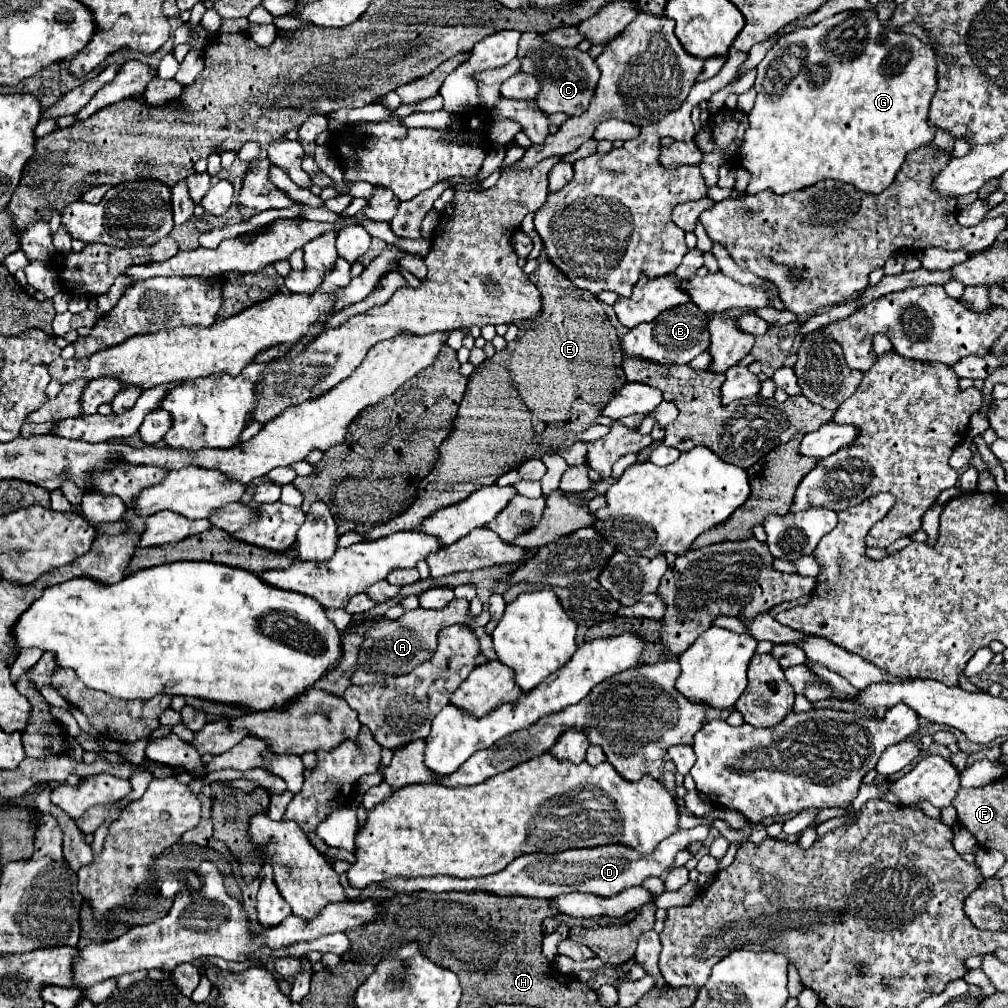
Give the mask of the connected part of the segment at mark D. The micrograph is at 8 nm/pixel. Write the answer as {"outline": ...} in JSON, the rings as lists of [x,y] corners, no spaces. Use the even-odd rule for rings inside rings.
{"outline":[[[697,825],[693,829],[681,829],[679,833],[667,837],[659,849],[653,855],[641,855],[633,849],[627,849],[625,845],[603,845],[603,847],[591,847],[591,849],[571,849],[563,853],[529,853],[517,857],[513,863],[509,863],[503,871],[479,879],[455,879],[455,877],[419,877],[413,881],[391,881],[391,885],[371,885],[371,889],[365,889],[365,895],[377,891],[377,889],[393,889],[397,893],[413,893],[413,891],[489,891],[489,893],[519,893],[523,897],[537,897],[537,899],[553,899],[563,893],[591,893],[597,897],[613,897],[615,893],[621,893],[623,889],[641,885],[643,879],[655,875],[661,877],[667,869],[671,869],[671,863],[675,855],[685,849],[691,841],[705,841],[709,835],[711,825]]]}

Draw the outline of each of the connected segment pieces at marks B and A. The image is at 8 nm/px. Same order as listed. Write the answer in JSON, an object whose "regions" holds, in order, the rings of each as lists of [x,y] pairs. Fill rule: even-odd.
{"regions":[[[[691,303],[663,311],[655,321],[637,325],[621,339],[621,349],[627,357],[659,363],[659,365],[687,365],[709,345],[707,333],[707,315],[701,309],[695,309]]],[[[453,599],[443,609],[415,609],[403,613],[399,619],[379,619],[375,623],[375,629],[367,633],[367,641],[363,643],[363,649],[359,651],[359,665],[355,675],[351,677],[353,685],[367,685],[375,683],[379,679],[385,679],[387,675],[405,675],[411,673],[417,665],[429,661],[437,649],[437,635],[443,627],[449,625],[465,625],[473,627],[473,617],[469,615],[469,601],[467,599]]]]}

